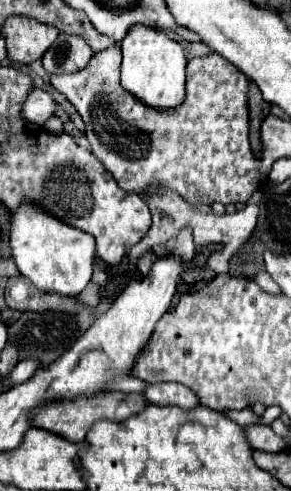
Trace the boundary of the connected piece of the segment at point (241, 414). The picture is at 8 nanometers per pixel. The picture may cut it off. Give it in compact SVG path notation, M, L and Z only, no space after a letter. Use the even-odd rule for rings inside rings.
M225 409L223 415L229 417L231 421L235 421L235 423L239 423L239 425L253 425L253 423L255 423L255 413L253 413L251 409L243 409L243 411Z

